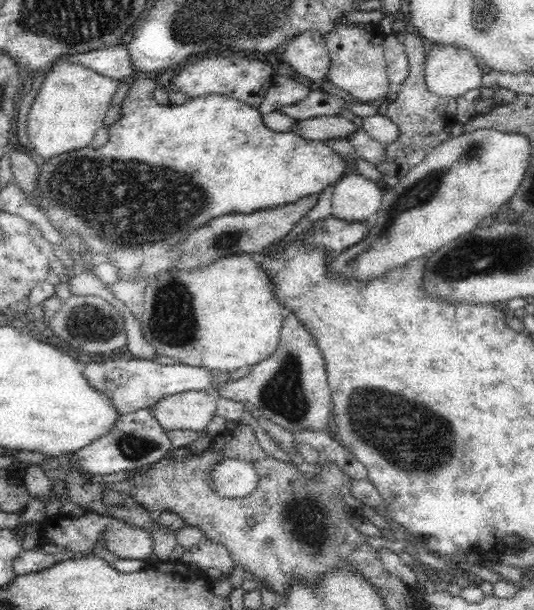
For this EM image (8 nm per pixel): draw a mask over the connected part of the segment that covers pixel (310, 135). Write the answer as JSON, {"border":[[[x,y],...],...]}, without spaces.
{"border":[[[319,115],[303,120],[297,120],[289,132],[303,138],[316,141],[331,140],[331,138],[346,138],[355,130],[353,122],[339,115]]]}

